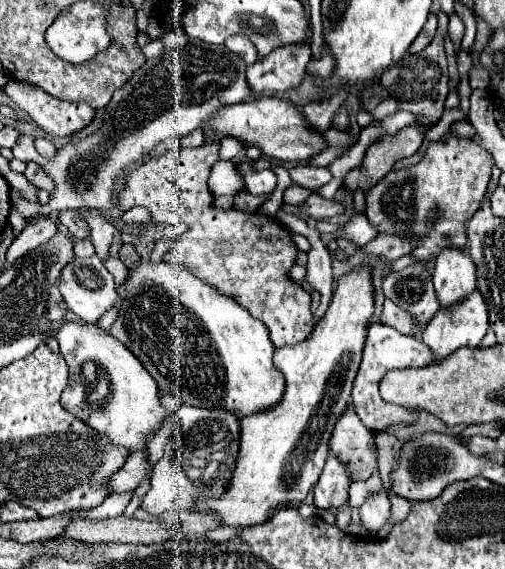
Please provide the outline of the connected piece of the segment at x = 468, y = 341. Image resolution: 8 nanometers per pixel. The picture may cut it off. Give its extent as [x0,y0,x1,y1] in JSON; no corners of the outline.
[421,289,487,361]

